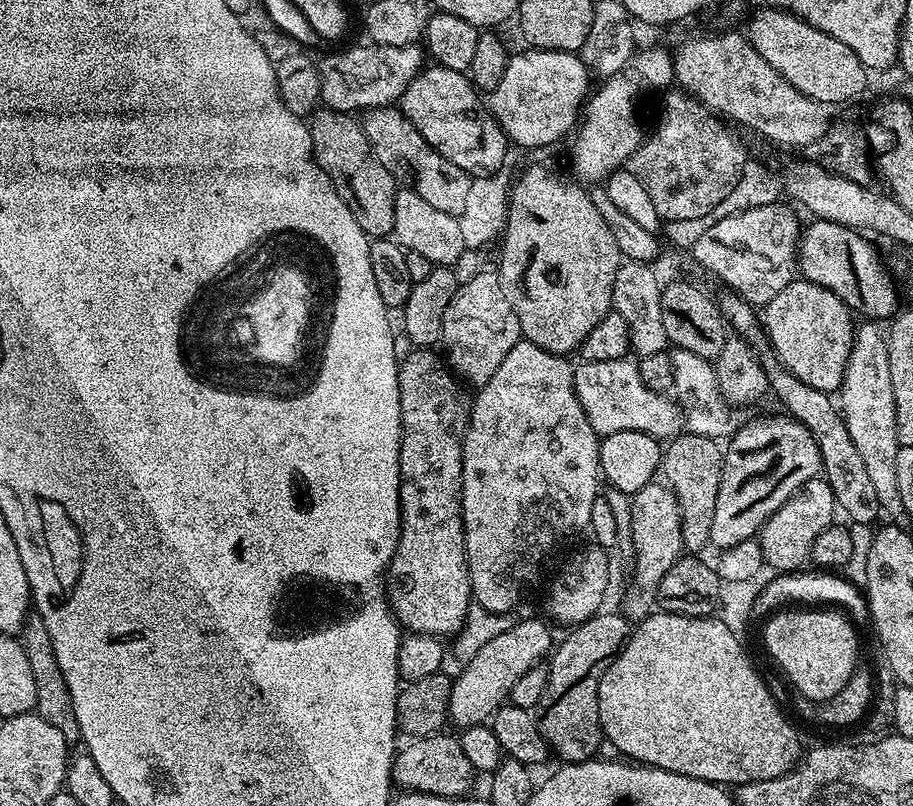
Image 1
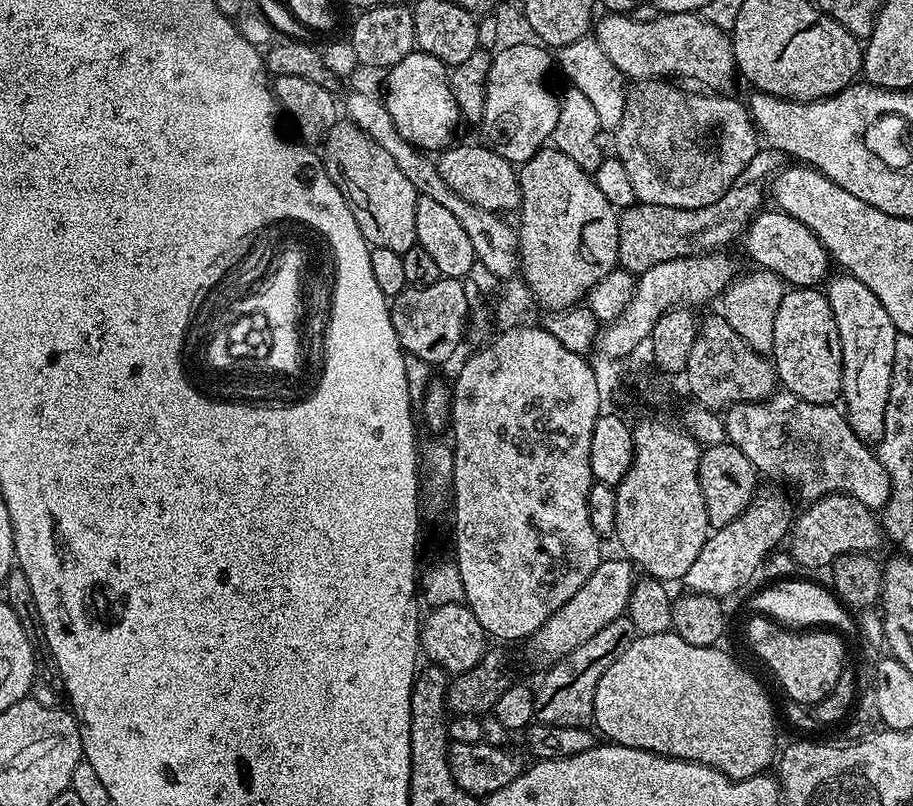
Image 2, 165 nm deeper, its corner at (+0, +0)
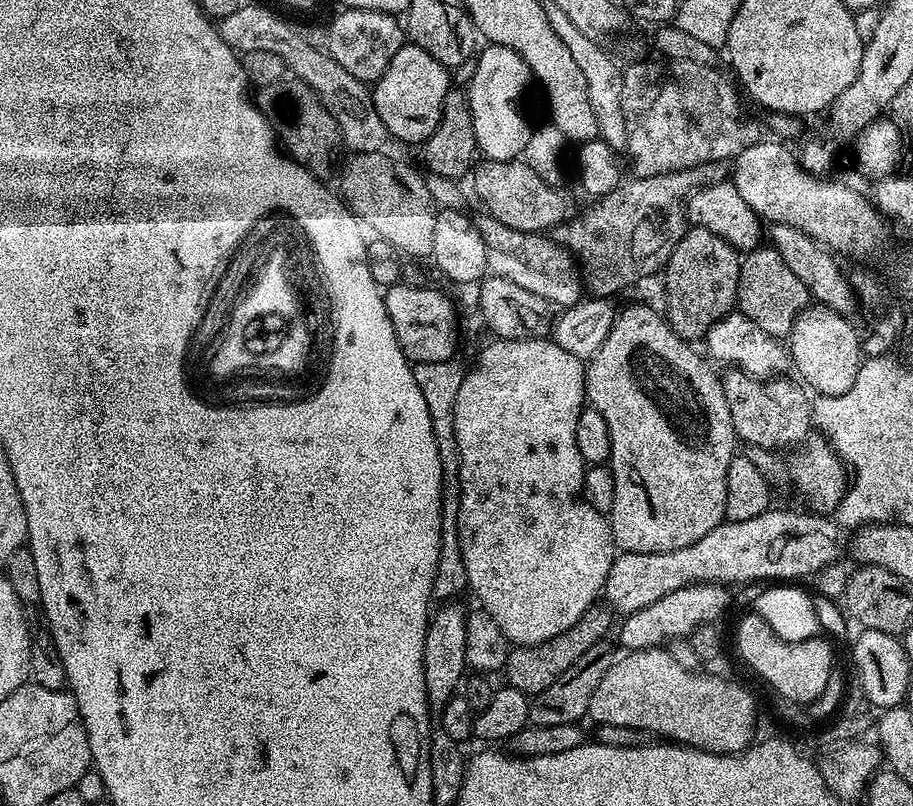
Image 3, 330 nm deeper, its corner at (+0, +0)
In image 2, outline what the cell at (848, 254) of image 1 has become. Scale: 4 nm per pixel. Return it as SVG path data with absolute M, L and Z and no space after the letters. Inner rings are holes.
M761 210L747 221L742 233L744 252L755 267L765 268L784 279L792 288L815 288L829 275L830 257L822 242L809 228L790 214L779 210ZM828 272L828 273L827 273ZM825 275L825 276L824 276ZM824 276L824 277L823 277Z

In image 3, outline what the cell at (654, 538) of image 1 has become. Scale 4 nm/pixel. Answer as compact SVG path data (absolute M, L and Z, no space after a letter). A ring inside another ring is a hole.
M628 304L617 311L610 332L602 346L587 361L584 373L584 395L587 403L602 418L606 418L606 426L610 426L610 467L614 474L614 506L610 513L612 536L616 539L617 549L625 552L665 552L666 550L682 550L682 546L690 546L698 542L698 538L706 538L710 530L725 523L726 517L726 470L730 470L730 462L738 452L738 437L734 430L734 422L730 418L730 406L726 406L724 381L711 368L703 355L692 349L693 345L673 330L663 315L660 316L648 304Z

